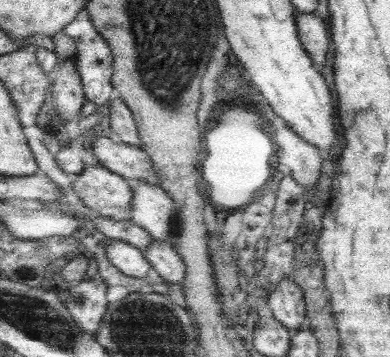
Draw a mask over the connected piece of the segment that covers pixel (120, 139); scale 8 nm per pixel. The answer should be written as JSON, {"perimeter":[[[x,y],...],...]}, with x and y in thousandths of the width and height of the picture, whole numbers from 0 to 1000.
{"perimeter":[[[310,283],[277,289],[277,361],[279,392],[297,401],[321,401],[336,409],[356,409],[351,356],[344,350],[338,314]]]}

